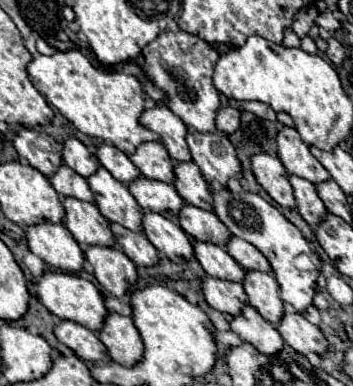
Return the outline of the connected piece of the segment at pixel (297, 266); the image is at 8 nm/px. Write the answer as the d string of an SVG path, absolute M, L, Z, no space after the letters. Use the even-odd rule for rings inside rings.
M218 189L212 191L212 199L214 199L214 215L228 227L228 231L234 237L252 243L268 259L280 287L280 299L294 305L298 313L304 313L304 309L312 305L312 297L316 293L314 285L316 277L320 274L321 263L319 257L312 253L302 233L274 205L270 205L256 193L238 195L228 189Z

